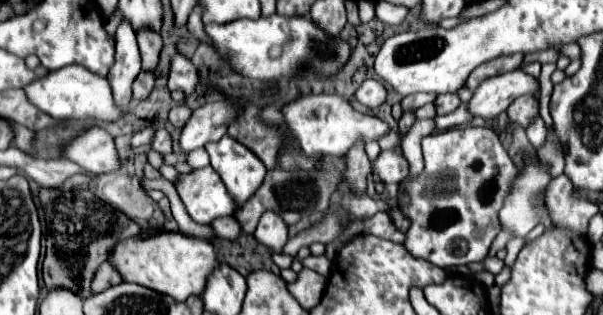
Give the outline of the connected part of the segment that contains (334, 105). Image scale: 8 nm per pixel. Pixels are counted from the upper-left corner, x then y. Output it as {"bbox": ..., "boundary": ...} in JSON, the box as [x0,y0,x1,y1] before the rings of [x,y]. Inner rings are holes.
{"bbox":[282,93,390,157],"boundary":[[[326,93],[302,95],[302,97],[286,103],[286,107],[282,107],[282,115],[286,119],[286,127],[292,131],[292,135],[296,137],[296,141],[300,143],[300,147],[306,155],[322,153],[322,155],[342,157],[348,153],[348,149],[354,145],[354,141],[358,137],[362,137],[364,141],[376,141],[378,137],[382,137],[384,133],[390,131],[384,121],[380,121],[372,115],[358,113],[340,95],[326,95]]]}

